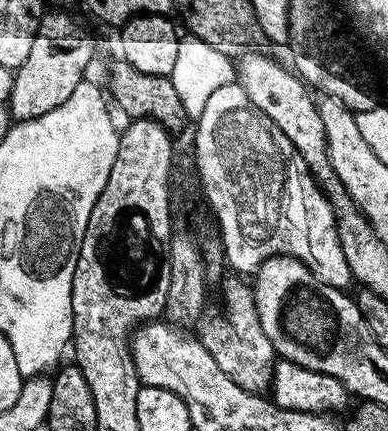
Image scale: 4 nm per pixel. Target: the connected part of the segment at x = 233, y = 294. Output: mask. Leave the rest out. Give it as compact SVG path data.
M231 274L221 281L221 307L209 304L195 325L195 334L203 347L213 356L221 372L250 394L263 394L271 389L271 377L275 375L277 355L269 336L261 326L257 314L254 289L242 277Z

